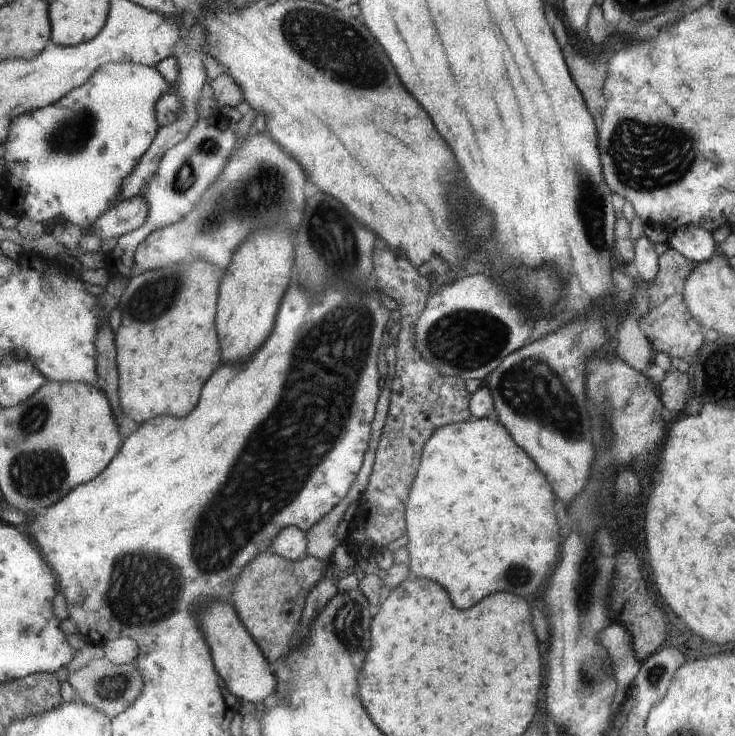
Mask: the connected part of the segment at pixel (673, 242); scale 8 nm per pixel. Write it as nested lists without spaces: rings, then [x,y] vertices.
[[[694,226],[676,228],[666,236],[665,242],[683,258],[696,263],[709,260],[717,252],[717,244],[711,233]]]

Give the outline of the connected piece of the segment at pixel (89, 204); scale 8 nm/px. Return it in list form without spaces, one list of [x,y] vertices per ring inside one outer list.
[[[109,63],[95,72],[89,82],[86,82],[77,90],[71,91],[69,95],[62,98],[58,103],[37,111],[31,111],[27,115],[19,116],[18,119],[14,120],[14,124],[10,129],[10,136],[4,143],[5,154],[3,155],[3,160],[7,162],[6,167],[9,168],[9,181],[7,182],[8,190],[6,191],[3,206],[7,207],[11,212],[19,214],[21,217],[27,216],[40,223],[47,222],[47,220],[54,224],[69,221],[71,224],[75,224],[75,226],[79,226],[86,231],[102,214],[105,214],[105,212],[117,204],[116,200],[120,195],[121,183],[138,167],[146,152],[153,146],[154,140],[158,138],[159,131],[163,126],[159,124],[156,107],[158,106],[159,99],[169,92],[171,85],[155,67],[139,63]]]

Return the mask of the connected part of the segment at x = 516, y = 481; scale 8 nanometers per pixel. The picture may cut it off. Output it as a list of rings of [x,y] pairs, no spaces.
[[[497,418],[477,419],[441,427],[425,445],[418,478],[406,512],[410,569],[417,576],[439,580],[459,608],[471,608],[495,592],[535,594],[549,570],[559,562],[561,532],[551,482],[531,456],[517,444]]]

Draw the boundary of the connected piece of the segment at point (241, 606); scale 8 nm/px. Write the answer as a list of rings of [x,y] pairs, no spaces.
[[[269,550],[253,559],[243,580],[239,580],[239,592],[234,591],[232,604],[242,623],[262,648],[270,664],[287,658],[291,642],[298,636],[306,600],[319,582],[332,570],[332,563],[307,555],[303,560],[292,561]]]

